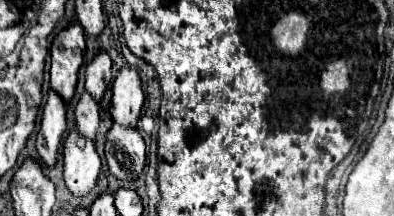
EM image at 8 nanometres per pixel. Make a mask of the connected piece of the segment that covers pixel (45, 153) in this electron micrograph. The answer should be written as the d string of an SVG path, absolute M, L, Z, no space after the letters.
M52 90L48 92L48 100L44 104L42 112L42 122L40 122L40 132L36 138L36 148L42 164L52 170L58 160L58 152L62 148L64 136L66 136L66 106L58 94Z

